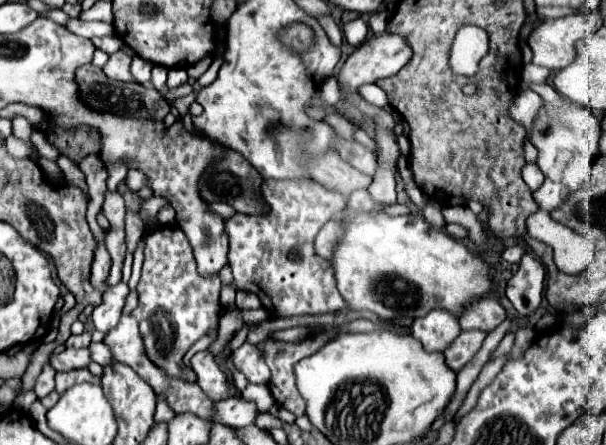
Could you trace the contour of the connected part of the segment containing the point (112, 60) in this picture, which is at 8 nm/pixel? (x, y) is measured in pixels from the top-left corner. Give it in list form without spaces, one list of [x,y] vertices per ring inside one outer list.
[[[114,52],[110,54],[106,66],[104,66],[104,74],[112,80],[120,80],[120,82],[136,82],[134,76],[130,74],[130,56],[124,52]]]

